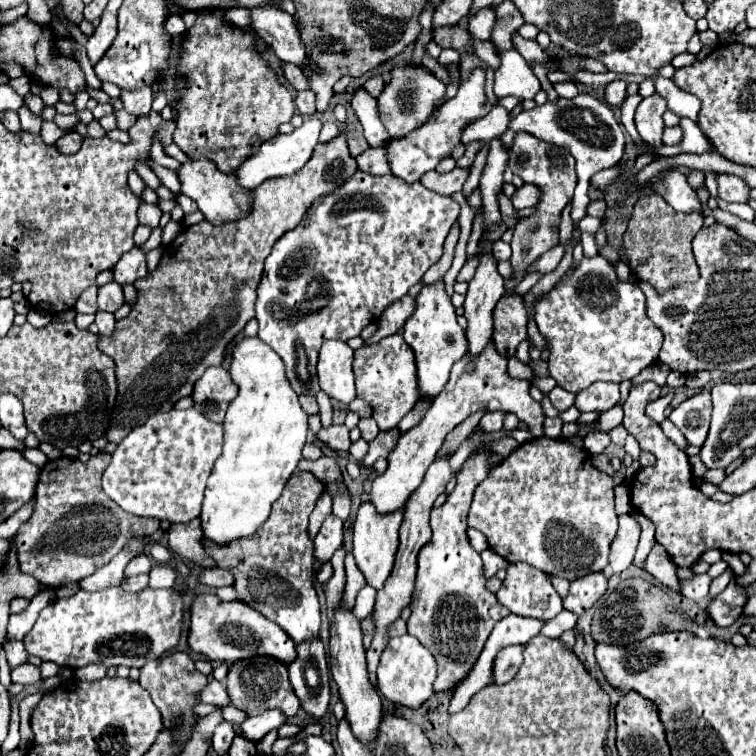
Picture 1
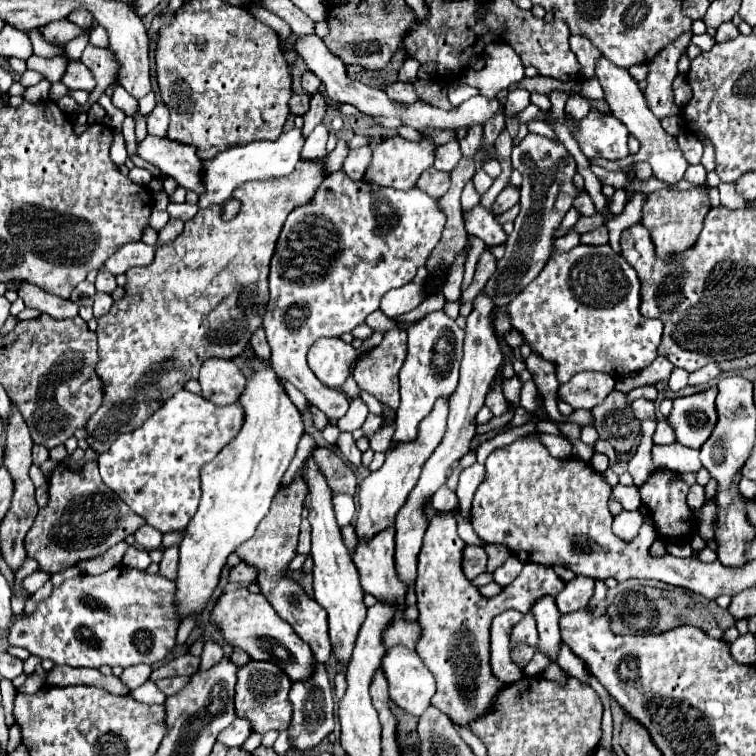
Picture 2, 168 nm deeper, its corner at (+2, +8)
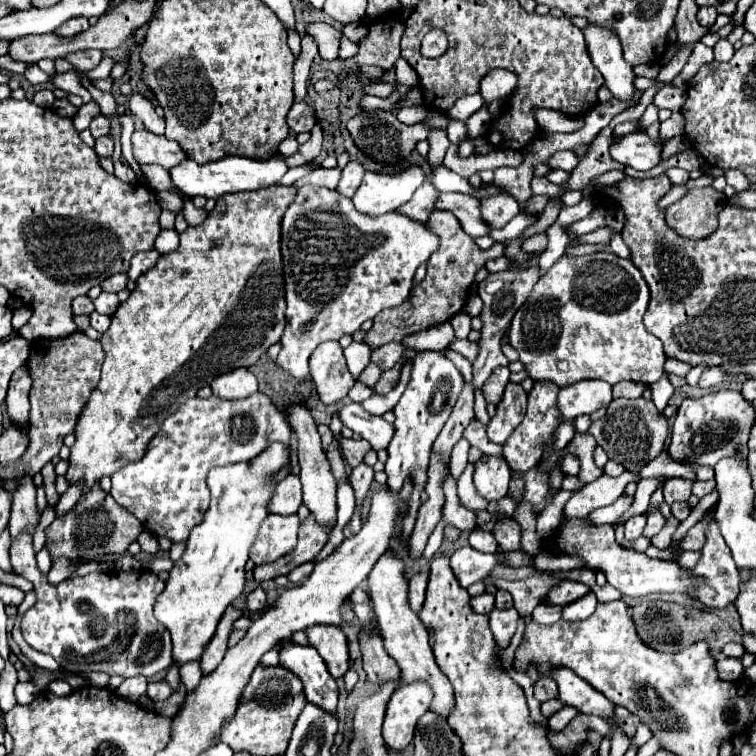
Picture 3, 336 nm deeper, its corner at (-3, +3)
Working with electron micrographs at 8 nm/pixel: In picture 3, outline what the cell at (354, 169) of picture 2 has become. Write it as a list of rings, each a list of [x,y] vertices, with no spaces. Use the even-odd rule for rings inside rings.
[[[349,162],[341,172],[341,180],[337,184],[337,192],[347,196],[347,198],[351,198],[355,194],[355,188],[359,188],[363,174],[365,174],[365,170],[363,170],[363,166],[359,162]]]

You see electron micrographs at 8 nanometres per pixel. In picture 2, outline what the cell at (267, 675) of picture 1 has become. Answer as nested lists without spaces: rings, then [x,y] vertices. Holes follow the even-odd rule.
[[[250,661],[238,669],[238,683],[236,683],[236,715],[250,719],[252,729],[258,733],[266,733],[270,729],[284,731],[290,727],[292,721],[292,703],[288,699],[290,691],[288,675],[274,663],[268,661]]]

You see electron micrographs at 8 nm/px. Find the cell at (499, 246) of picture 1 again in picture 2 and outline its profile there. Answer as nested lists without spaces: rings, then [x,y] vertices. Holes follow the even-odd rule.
[[[476,205],[466,219],[466,231],[474,237],[480,237],[488,247],[504,245],[506,243],[506,233],[502,227],[496,223],[494,215],[486,211],[482,205]]]

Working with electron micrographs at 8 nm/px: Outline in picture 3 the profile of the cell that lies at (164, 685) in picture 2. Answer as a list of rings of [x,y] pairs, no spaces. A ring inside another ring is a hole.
[[[159,680],[159,682],[149,682],[147,696],[149,696],[153,702],[167,700],[167,698],[171,696],[171,686],[169,686],[165,680]]]

